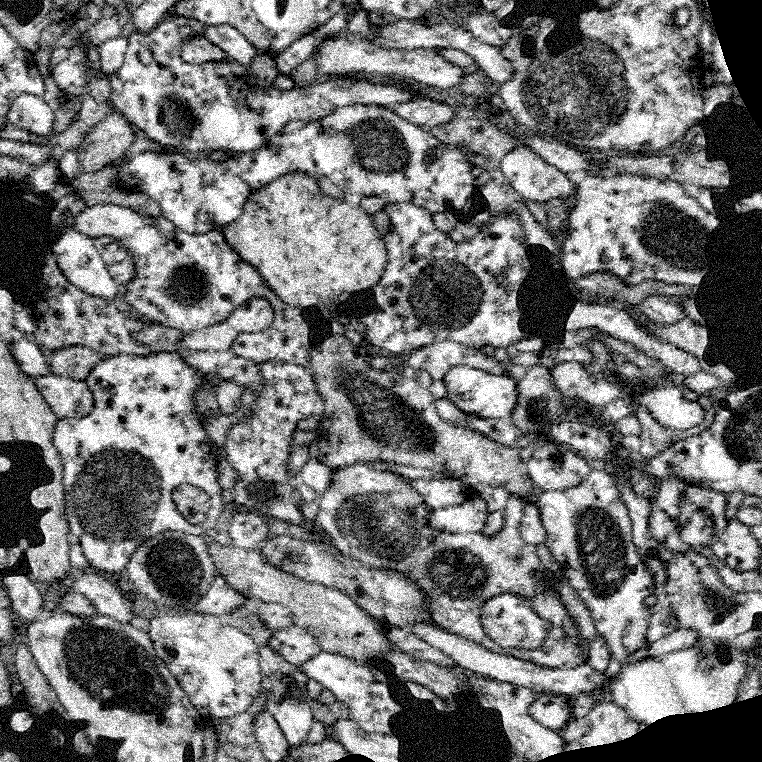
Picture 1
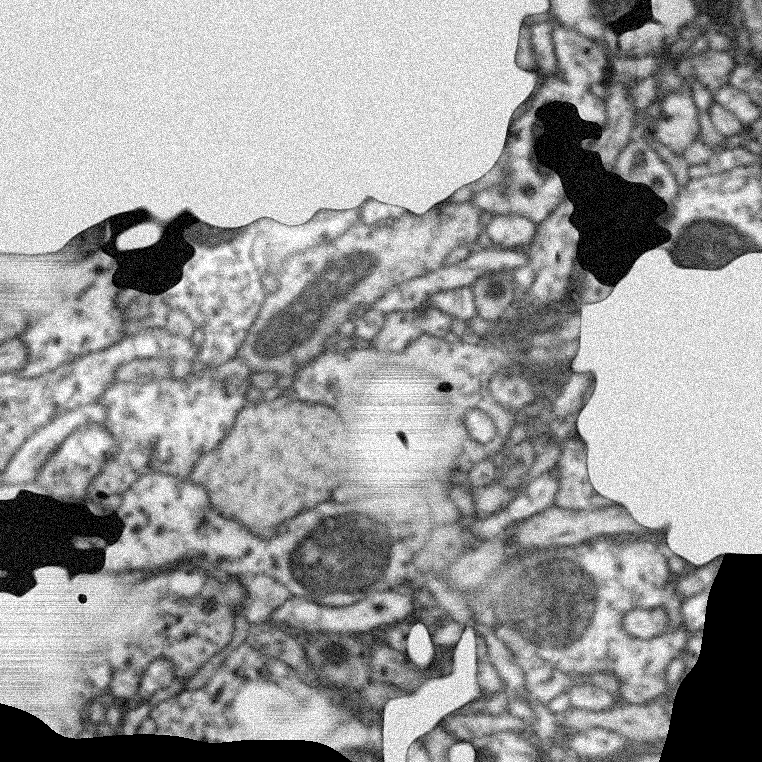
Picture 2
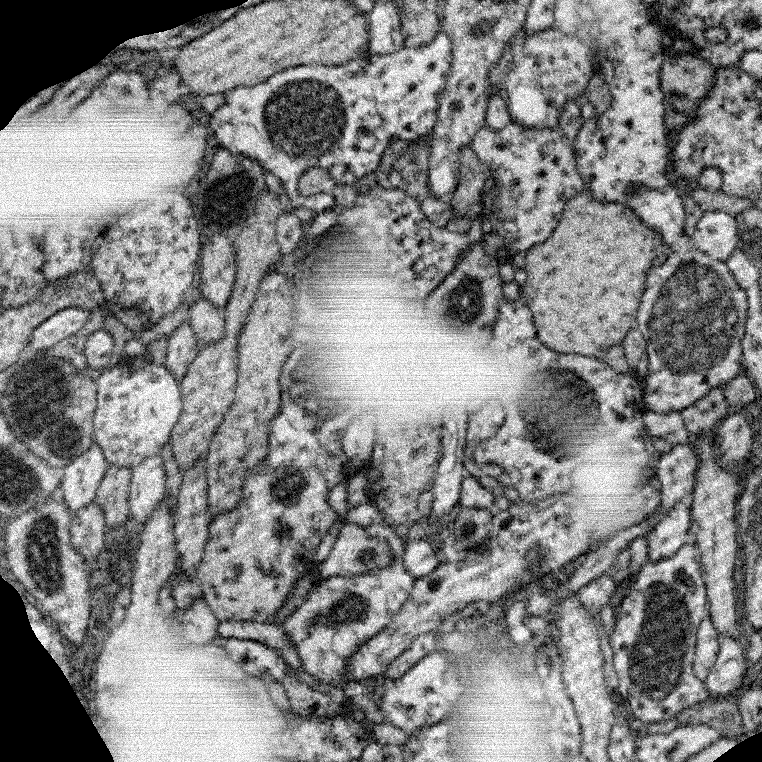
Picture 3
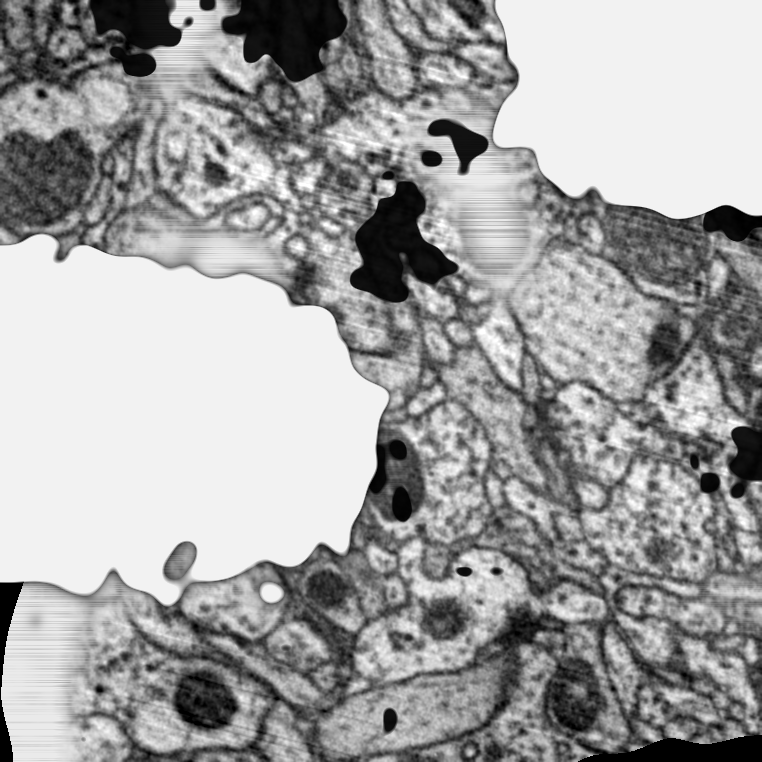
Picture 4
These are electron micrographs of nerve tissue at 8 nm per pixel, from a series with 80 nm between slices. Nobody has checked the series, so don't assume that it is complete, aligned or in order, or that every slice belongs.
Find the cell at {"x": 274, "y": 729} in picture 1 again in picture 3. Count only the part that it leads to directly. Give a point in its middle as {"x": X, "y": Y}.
{"x": 66, "y": 322}

